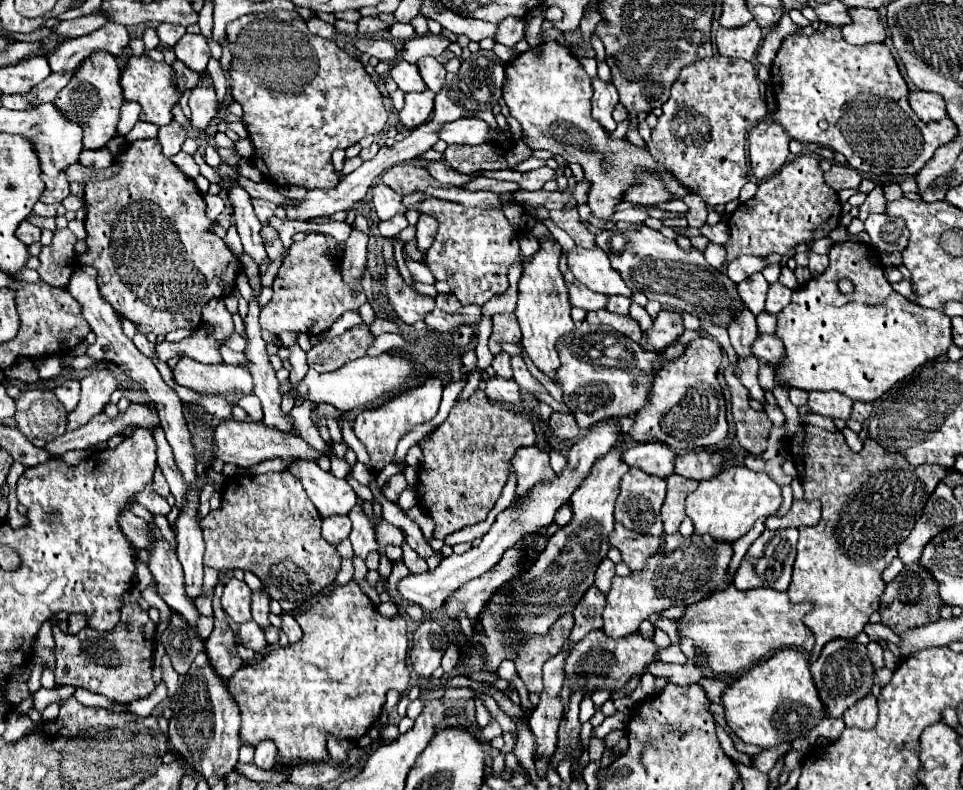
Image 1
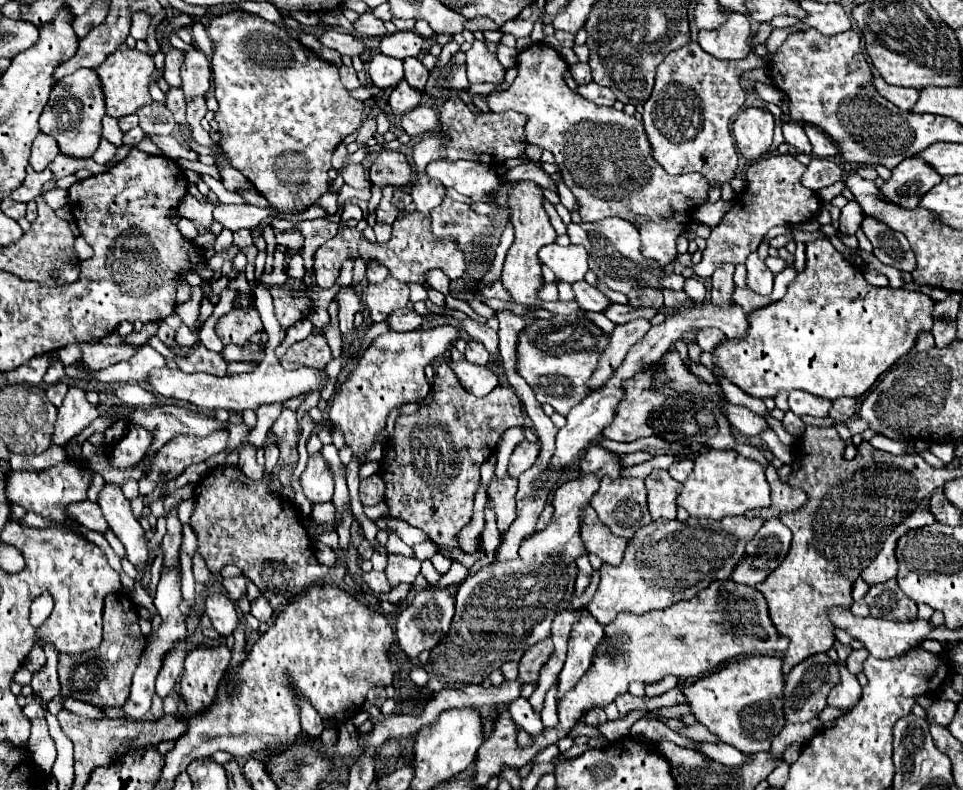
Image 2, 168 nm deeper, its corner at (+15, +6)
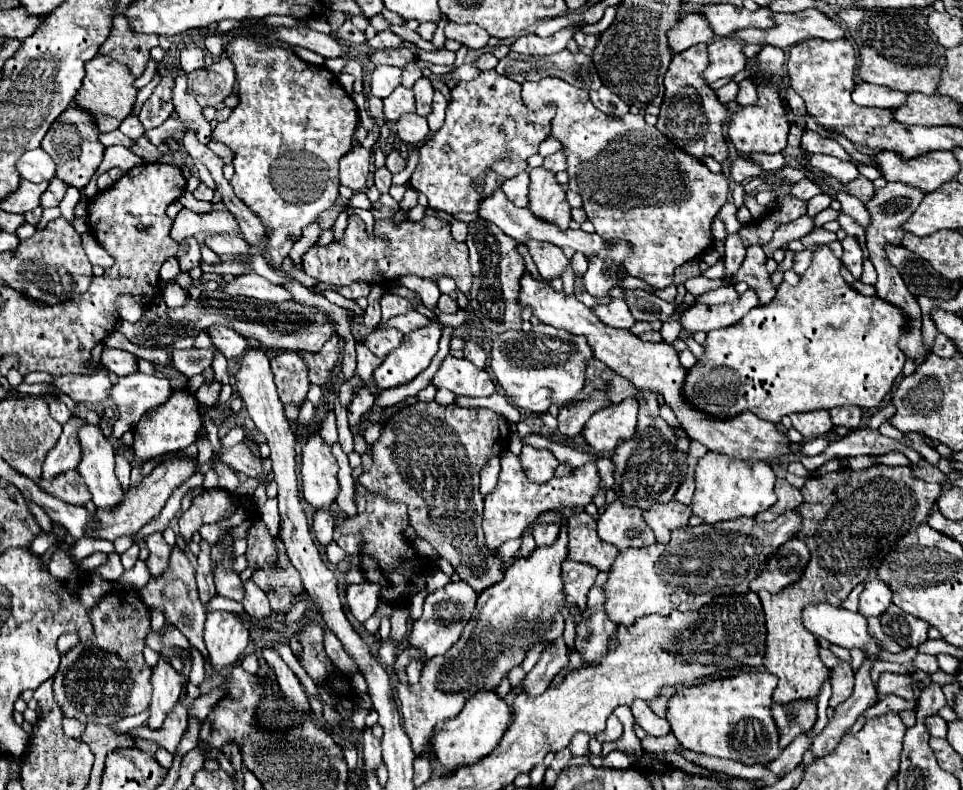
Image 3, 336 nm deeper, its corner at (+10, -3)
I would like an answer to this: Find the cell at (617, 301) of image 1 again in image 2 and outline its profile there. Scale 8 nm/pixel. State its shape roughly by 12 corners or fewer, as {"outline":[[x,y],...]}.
{"outline":[[611,303],[603,315],[613,323],[651,317],[647,309]]}

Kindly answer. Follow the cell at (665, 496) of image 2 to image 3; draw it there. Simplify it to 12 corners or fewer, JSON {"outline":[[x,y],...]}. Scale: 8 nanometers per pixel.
{"outline":[[676,500],[644,512],[656,542],[688,526],[692,508]]}

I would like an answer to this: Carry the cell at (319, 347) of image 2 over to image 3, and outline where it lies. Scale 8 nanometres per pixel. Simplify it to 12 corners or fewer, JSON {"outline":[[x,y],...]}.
{"outline":[[300,354],[272,358],[282,404],[302,404],[308,368]]}

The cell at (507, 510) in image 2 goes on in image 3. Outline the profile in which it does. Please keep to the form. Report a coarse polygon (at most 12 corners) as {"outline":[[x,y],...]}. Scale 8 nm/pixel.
{"outline":[[502,452],[484,498],[488,548],[522,538],[542,512],[592,502],[600,474],[586,462],[566,478],[528,480]]}

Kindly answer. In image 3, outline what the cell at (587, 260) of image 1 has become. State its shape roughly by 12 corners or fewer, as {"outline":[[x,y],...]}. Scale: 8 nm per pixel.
{"outline":[[554,244],[526,246],[544,280],[560,278],[570,260]]}

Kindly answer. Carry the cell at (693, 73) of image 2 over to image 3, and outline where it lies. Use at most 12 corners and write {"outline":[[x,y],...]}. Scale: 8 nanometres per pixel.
{"outline":[[706,44],[674,54],[656,128],[694,158],[728,158],[728,110],[700,78]]}

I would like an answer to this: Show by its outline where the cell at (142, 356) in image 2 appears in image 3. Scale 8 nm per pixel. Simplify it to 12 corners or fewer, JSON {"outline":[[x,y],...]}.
{"outline":[[104,348],[100,360],[120,378],[136,372],[136,356]]}

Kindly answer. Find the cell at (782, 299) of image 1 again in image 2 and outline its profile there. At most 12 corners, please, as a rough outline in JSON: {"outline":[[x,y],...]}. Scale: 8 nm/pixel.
{"outline":[[747,257],[747,287],[759,295],[773,289],[773,273],[757,257]]}

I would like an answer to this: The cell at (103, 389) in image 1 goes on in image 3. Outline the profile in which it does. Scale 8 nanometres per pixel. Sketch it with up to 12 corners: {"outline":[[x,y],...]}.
{"outline":[[72,416],[42,464],[44,480],[78,466],[78,426]]}

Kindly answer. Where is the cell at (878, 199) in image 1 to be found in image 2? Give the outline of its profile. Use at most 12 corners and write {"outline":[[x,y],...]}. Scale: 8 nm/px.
{"outline":[[857,201],[841,209],[839,231],[857,233],[865,213]]}

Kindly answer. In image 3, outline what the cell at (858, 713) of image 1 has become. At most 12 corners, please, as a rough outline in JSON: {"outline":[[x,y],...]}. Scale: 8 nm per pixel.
{"outline":[[848,662],[830,670],[836,708],[853,693],[854,672]]}

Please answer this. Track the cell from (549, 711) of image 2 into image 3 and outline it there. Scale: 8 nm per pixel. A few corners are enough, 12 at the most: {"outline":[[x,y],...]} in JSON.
{"outline":[[569,606],[560,609],[565,621],[563,637],[571,655],[575,650],[576,620],[571,616]]}

